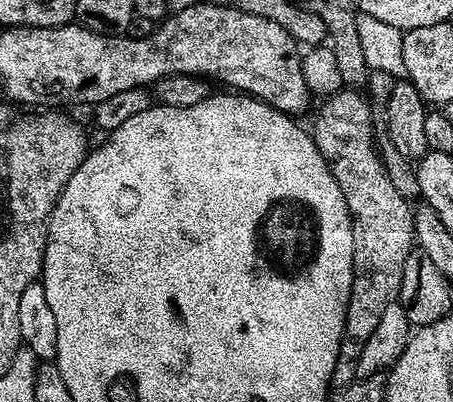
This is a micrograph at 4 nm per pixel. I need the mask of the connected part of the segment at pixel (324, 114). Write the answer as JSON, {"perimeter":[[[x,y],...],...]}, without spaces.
{"perimeter":[[[342,90],[330,96],[322,104],[318,117],[314,120],[312,135],[314,145],[320,150],[332,178],[340,186],[344,194],[344,202],[350,211],[350,219],[354,221],[354,281],[350,287],[350,300],[346,303],[346,325],[342,331],[342,341],[338,351],[338,361],[334,367],[334,380],[345,386],[358,376],[358,359],[360,350],[364,350],[364,342],[376,330],[376,322],[380,322],[380,314],[390,304],[399,299],[402,292],[402,279],[406,276],[406,263],[410,260],[410,251],[415,251],[414,211],[411,201],[402,197],[392,186],[385,166],[375,147],[376,127],[370,117],[370,104],[358,90]]]}

